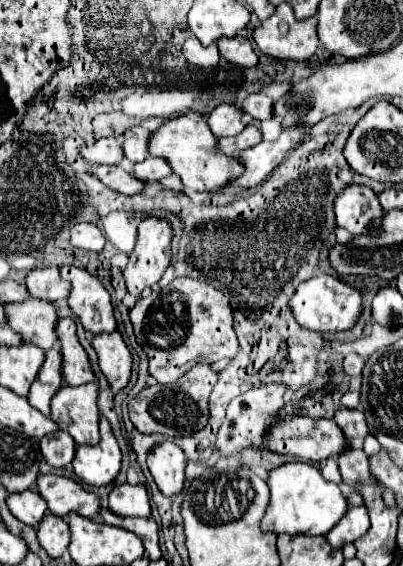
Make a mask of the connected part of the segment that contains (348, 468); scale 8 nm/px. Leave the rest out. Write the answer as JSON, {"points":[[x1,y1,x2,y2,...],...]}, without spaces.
{"points":[[347,448,337,456,337,464,343,476,343,484,347,488,353,488,355,482,363,482,367,484,369,478,373,478,369,474,369,462,367,462,367,454,363,450,353,450]]}

